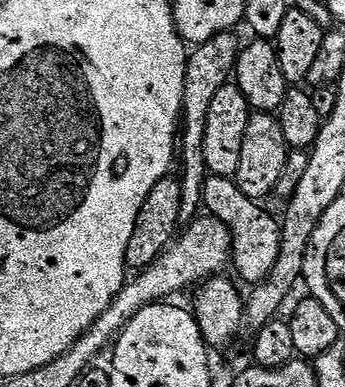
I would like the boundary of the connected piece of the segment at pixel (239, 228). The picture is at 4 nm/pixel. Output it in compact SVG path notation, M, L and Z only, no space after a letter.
M230 177L207 178L200 195L206 198L205 210L222 221L231 233L233 269L235 267L238 270L238 275L244 282L250 285L261 284L258 275L267 271L266 267L272 271L274 262L281 253L282 235L279 220L271 212L265 211L261 202L248 198Z

